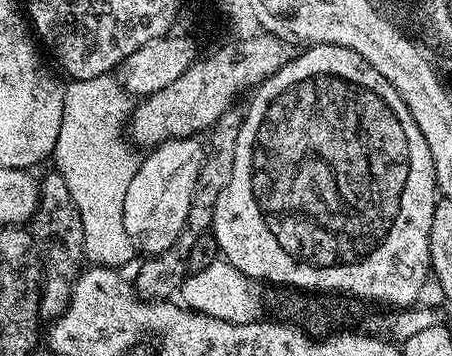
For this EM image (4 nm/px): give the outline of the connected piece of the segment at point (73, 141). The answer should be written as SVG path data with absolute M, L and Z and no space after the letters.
M107 75L70 81L65 86L64 115L52 154L53 168L64 179L68 195L80 211L80 223L84 223L86 256L107 269L123 267L136 254L134 241L124 231L124 195L128 195L128 183L140 164L139 150L122 138L122 128L127 128L132 117L132 97L114 79Z

